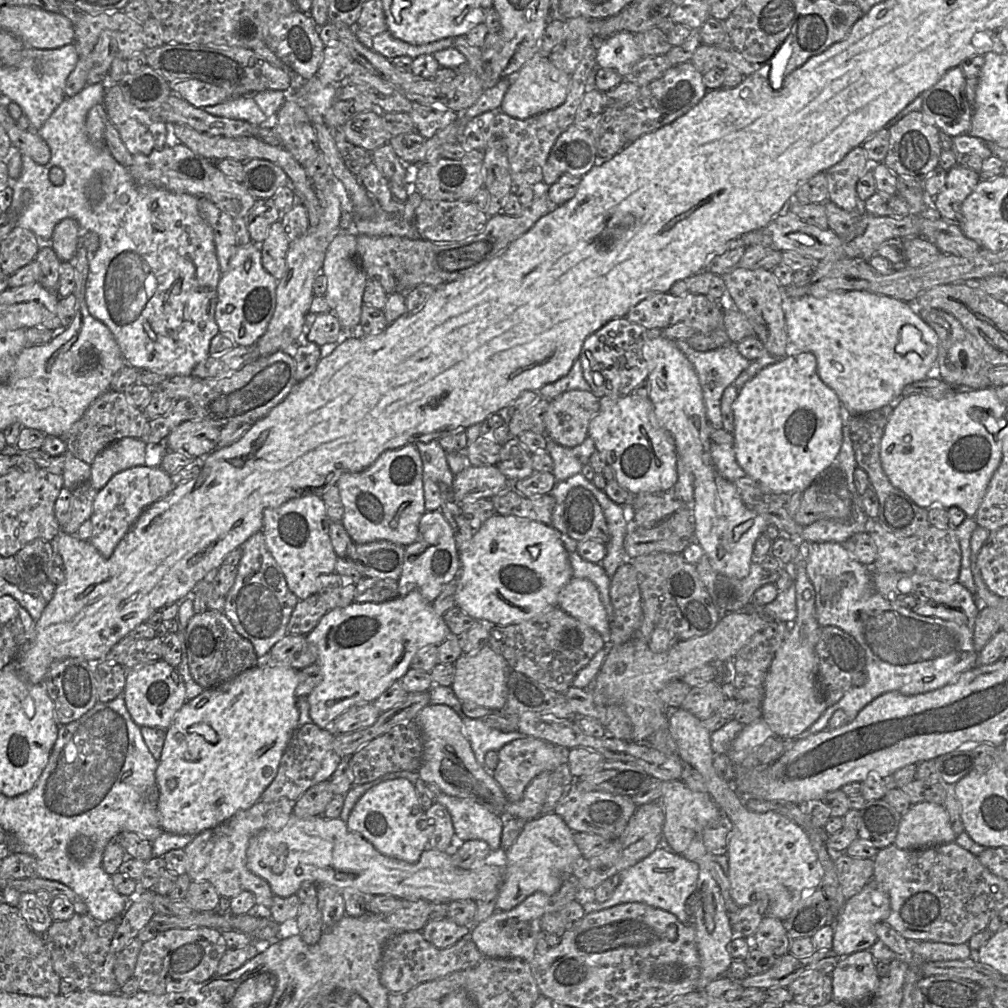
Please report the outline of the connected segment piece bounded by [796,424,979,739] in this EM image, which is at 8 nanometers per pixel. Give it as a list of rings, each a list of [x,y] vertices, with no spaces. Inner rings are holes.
[[[847,424],[842,428],[842,445],[836,463],[852,496],[851,516],[847,520],[819,519],[804,527],[799,540],[812,542],[806,572],[815,590],[817,621],[821,627],[839,627],[862,646],[867,682],[861,687],[852,686],[797,739],[827,729],[832,715],[839,709],[847,714],[849,722],[853,721],[866,705],[886,692],[916,695],[941,688],[975,667],[979,654],[974,646],[973,626],[919,615],[885,599],[876,591],[872,582],[872,567],[854,559],[843,544],[852,535],[865,532],[869,520],[854,482],[857,463]]]

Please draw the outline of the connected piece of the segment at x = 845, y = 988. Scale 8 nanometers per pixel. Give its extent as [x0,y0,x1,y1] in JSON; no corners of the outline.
[831,950,881,1006]

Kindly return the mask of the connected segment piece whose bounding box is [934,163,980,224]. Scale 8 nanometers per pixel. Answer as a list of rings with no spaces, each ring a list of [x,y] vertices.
[[[956,163],[949,171],[943,189],[934,197],[935,208],[947,222],[959,224],[963,201],[980,181],[976,171]]]

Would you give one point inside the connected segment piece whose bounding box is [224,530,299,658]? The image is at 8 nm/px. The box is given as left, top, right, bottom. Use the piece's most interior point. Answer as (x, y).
(259, 605)

